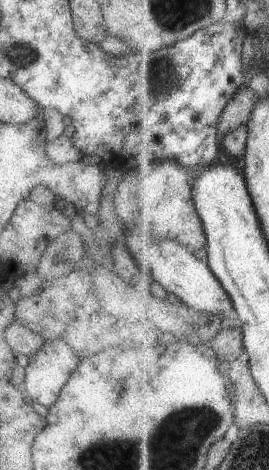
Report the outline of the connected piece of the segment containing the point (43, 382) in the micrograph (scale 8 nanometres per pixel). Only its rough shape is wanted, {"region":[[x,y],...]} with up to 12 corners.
{"region":[[62,341],[28,357],[22,393],[52,406],[78,362]]}

